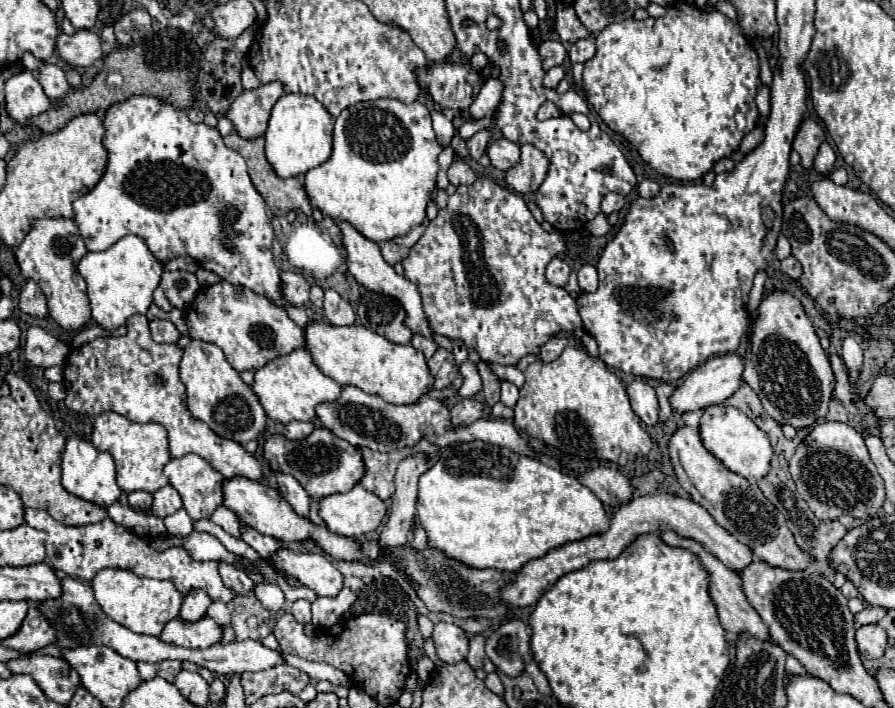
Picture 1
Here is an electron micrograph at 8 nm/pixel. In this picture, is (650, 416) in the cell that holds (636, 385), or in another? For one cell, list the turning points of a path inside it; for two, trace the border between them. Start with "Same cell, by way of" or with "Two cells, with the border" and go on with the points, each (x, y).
Same cell, by way of (652, 415)

